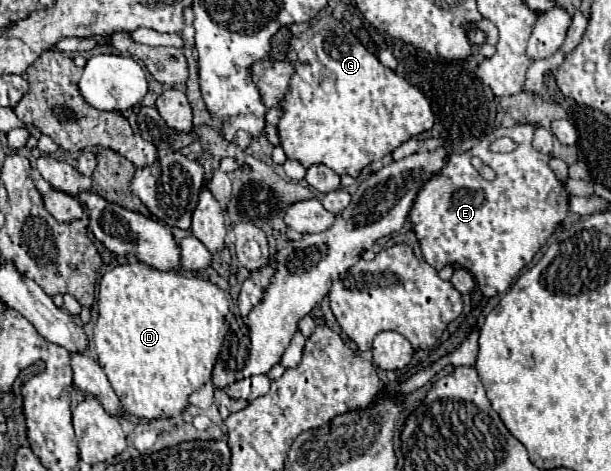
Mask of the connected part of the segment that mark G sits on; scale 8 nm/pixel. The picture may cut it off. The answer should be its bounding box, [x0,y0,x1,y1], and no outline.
[277,16,435,178]

